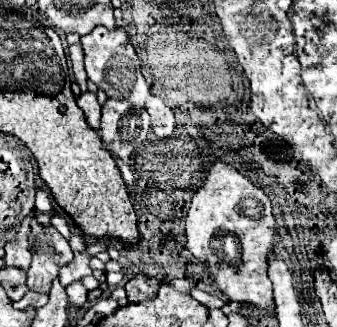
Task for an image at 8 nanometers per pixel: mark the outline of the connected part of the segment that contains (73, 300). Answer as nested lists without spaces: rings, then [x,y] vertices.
[[[71,282],[67,288],[67,296],[69,296],[69,304],[83,308],[87,304],[87,290],[83,288],[81,282]]]

